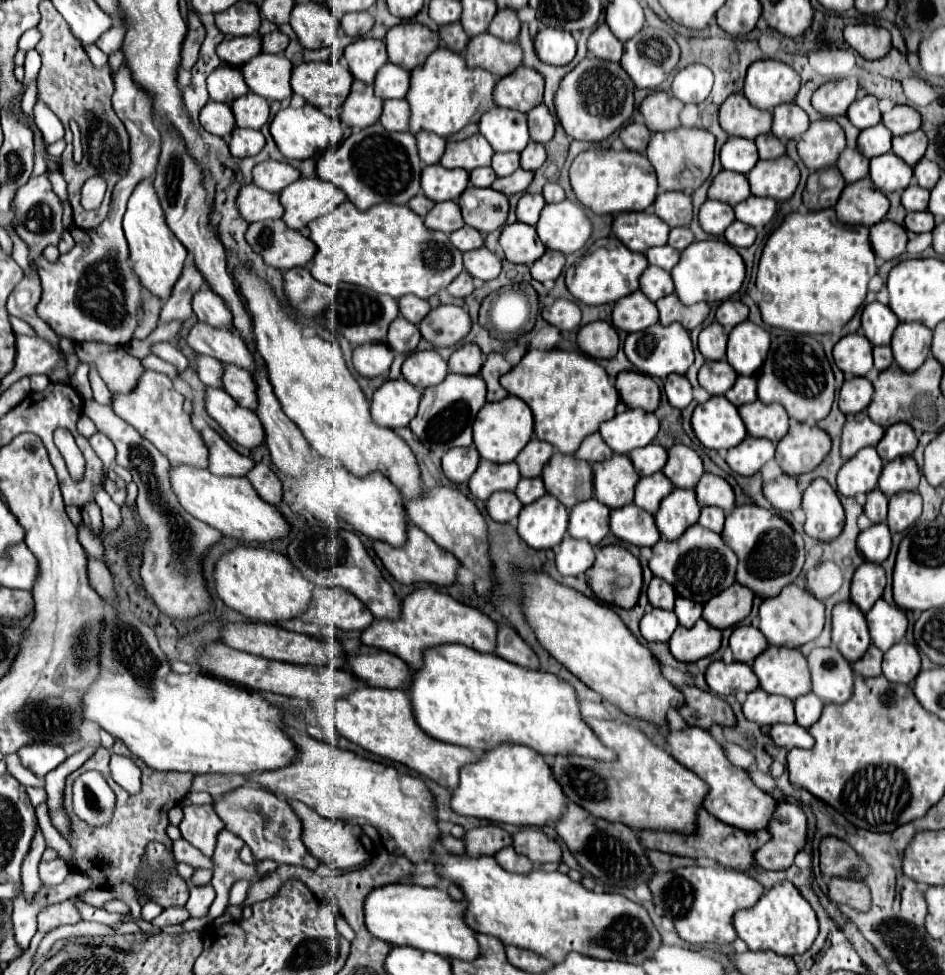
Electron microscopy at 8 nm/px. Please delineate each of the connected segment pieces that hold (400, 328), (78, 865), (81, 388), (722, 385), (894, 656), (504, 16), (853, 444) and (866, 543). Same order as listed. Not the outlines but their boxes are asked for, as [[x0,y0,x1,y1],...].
[[388,317,420,353],[62,740,194,889],[70,363,92,399],[698,359,738,395],[882,643,920,683],[488,9,520,41],[842,411,884,459],[858,523,892,563]]

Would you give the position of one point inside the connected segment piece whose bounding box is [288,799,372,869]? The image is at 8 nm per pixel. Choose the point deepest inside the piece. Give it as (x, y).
(335, 844)

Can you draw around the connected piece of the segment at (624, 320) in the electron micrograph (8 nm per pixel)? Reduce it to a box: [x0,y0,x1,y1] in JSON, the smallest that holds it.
[612,291,658,333]

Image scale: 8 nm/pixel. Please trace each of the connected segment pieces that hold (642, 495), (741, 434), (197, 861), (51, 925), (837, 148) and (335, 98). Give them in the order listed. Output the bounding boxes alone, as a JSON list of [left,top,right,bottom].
[[634,473,674,513],[692,397,746,451],[174,839,212,869],[38,901,80,933],[798,119,844,171],[292,63,352,109]]

